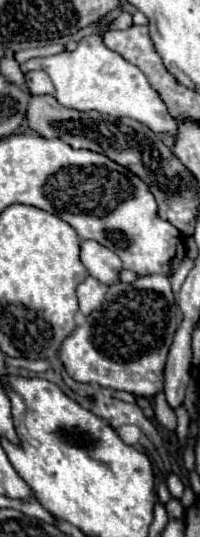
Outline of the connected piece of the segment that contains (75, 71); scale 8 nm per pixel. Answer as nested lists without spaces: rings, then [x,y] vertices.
[[[100,34],[82,38],[78,42],[78,48],[72,52],[60,52],[48,58],[32,58],[20,64],[20,70],[22,74],[28,74],[32,70],[44,70],[52,78],[52,84],[56,88],[56,100],[66,108],[74,108],[80,112],[98,110],[116,118],[126,116],[142,122],[156,134],[168,132],[174,136],[176,132],[176,120],[170,116],[164,100],[150,86],[142,70],[132,62],[124,60],[118,52],[110,50]]]

